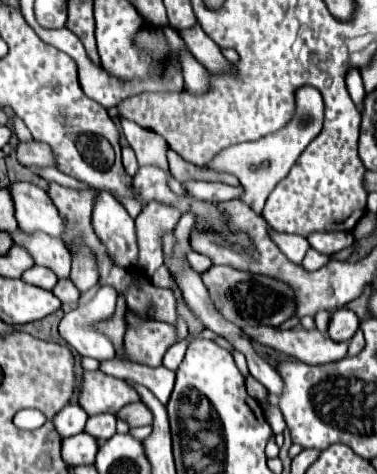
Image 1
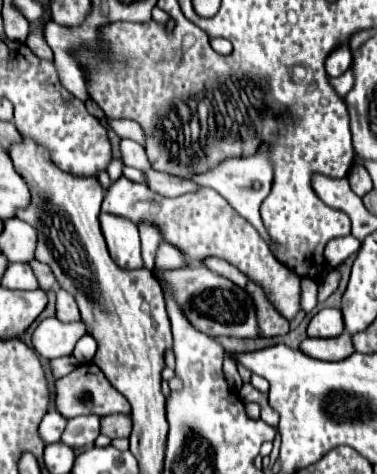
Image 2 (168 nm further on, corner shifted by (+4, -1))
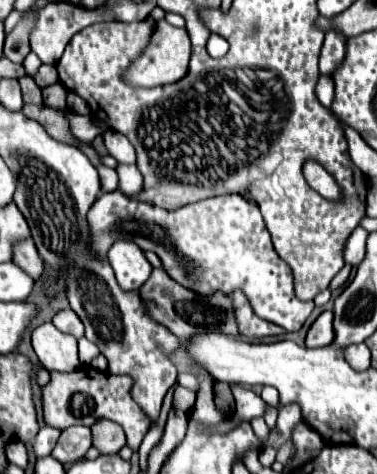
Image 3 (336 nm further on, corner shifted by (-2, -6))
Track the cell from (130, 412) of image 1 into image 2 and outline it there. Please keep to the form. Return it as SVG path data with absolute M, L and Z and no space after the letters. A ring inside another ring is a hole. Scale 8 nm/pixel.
M111 414L111 416L103 416L101 418L101 434L113 438L121 438L121 436L129 436L131 434L131 418L125 414Z

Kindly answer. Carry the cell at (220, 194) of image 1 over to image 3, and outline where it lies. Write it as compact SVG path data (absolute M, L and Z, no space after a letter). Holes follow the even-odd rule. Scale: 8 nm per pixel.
M119 165L119 191L127 195L135 195L139 189L143 189L143 175L139 175L139 169L135 165Z

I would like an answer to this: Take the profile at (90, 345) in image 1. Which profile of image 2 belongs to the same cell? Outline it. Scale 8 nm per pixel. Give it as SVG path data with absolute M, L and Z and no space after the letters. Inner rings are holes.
M81 336L75 350L73 350L73 356L79 360L79 362L89 362L97 352L97 342L93 336Z

